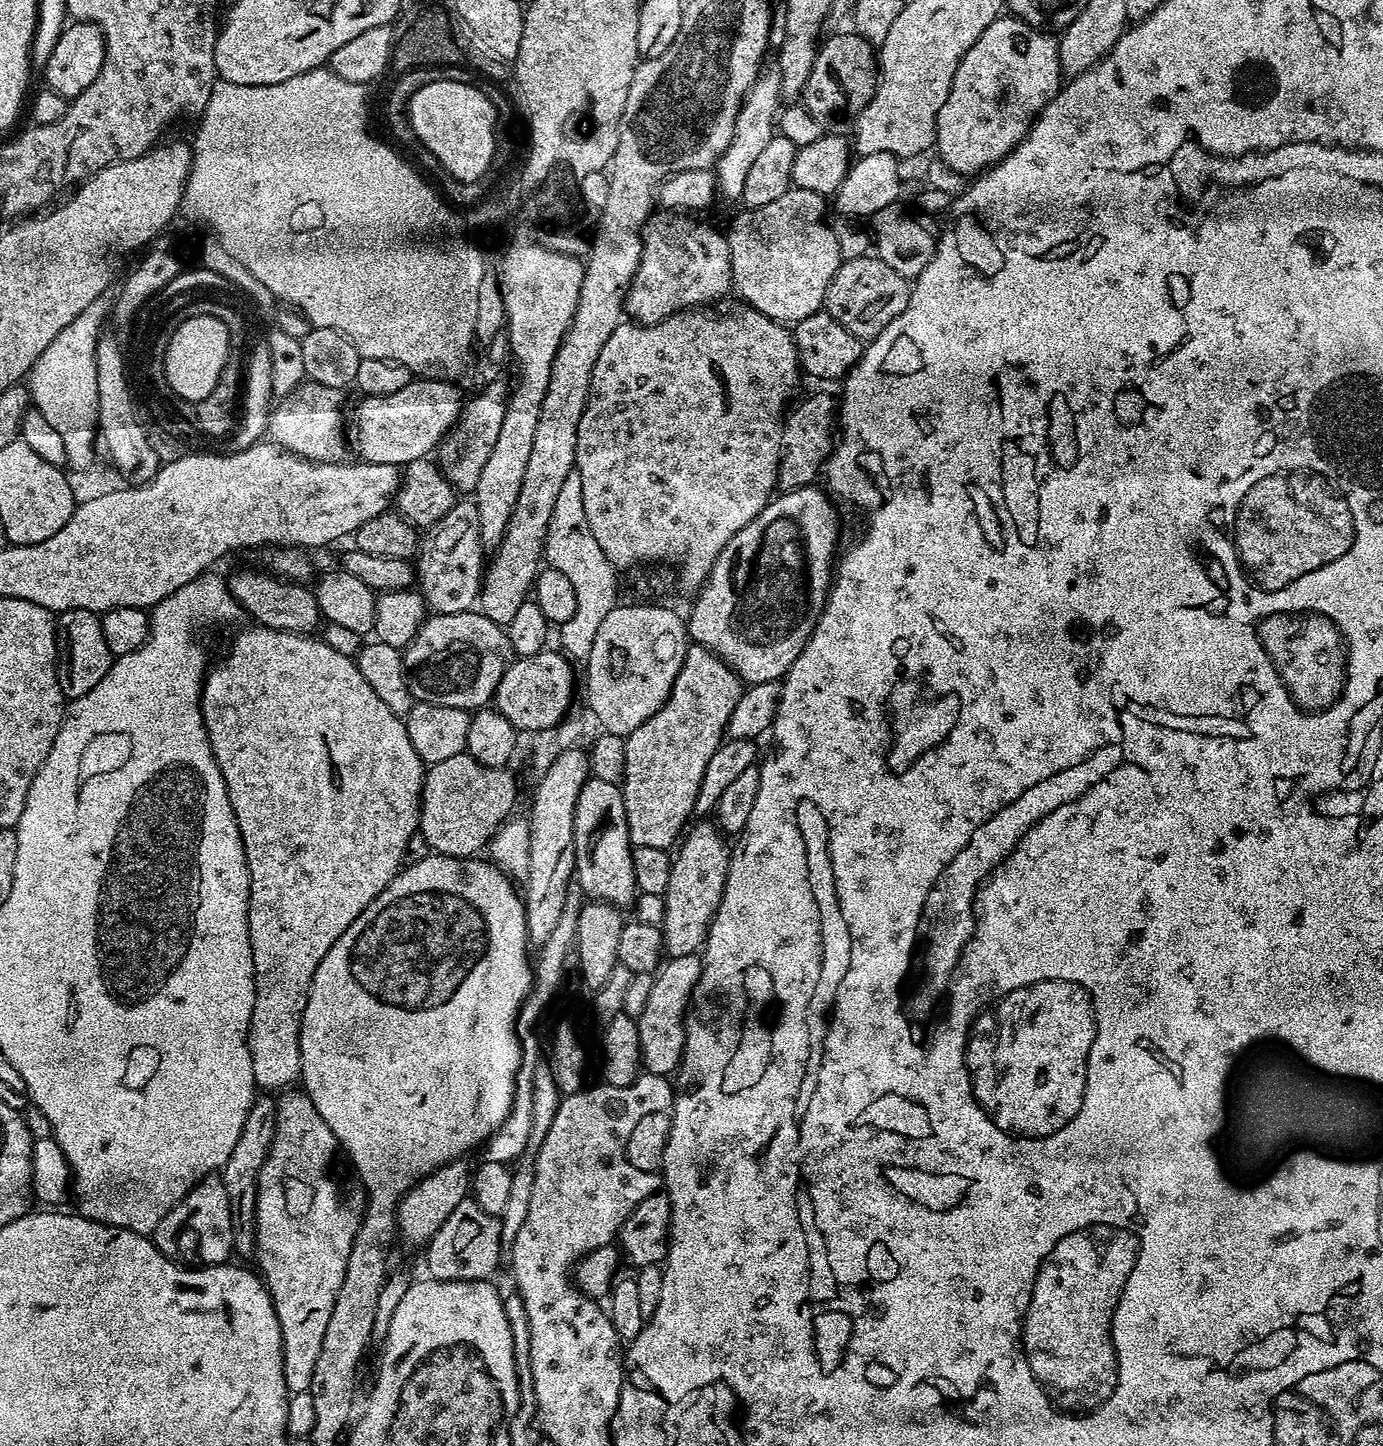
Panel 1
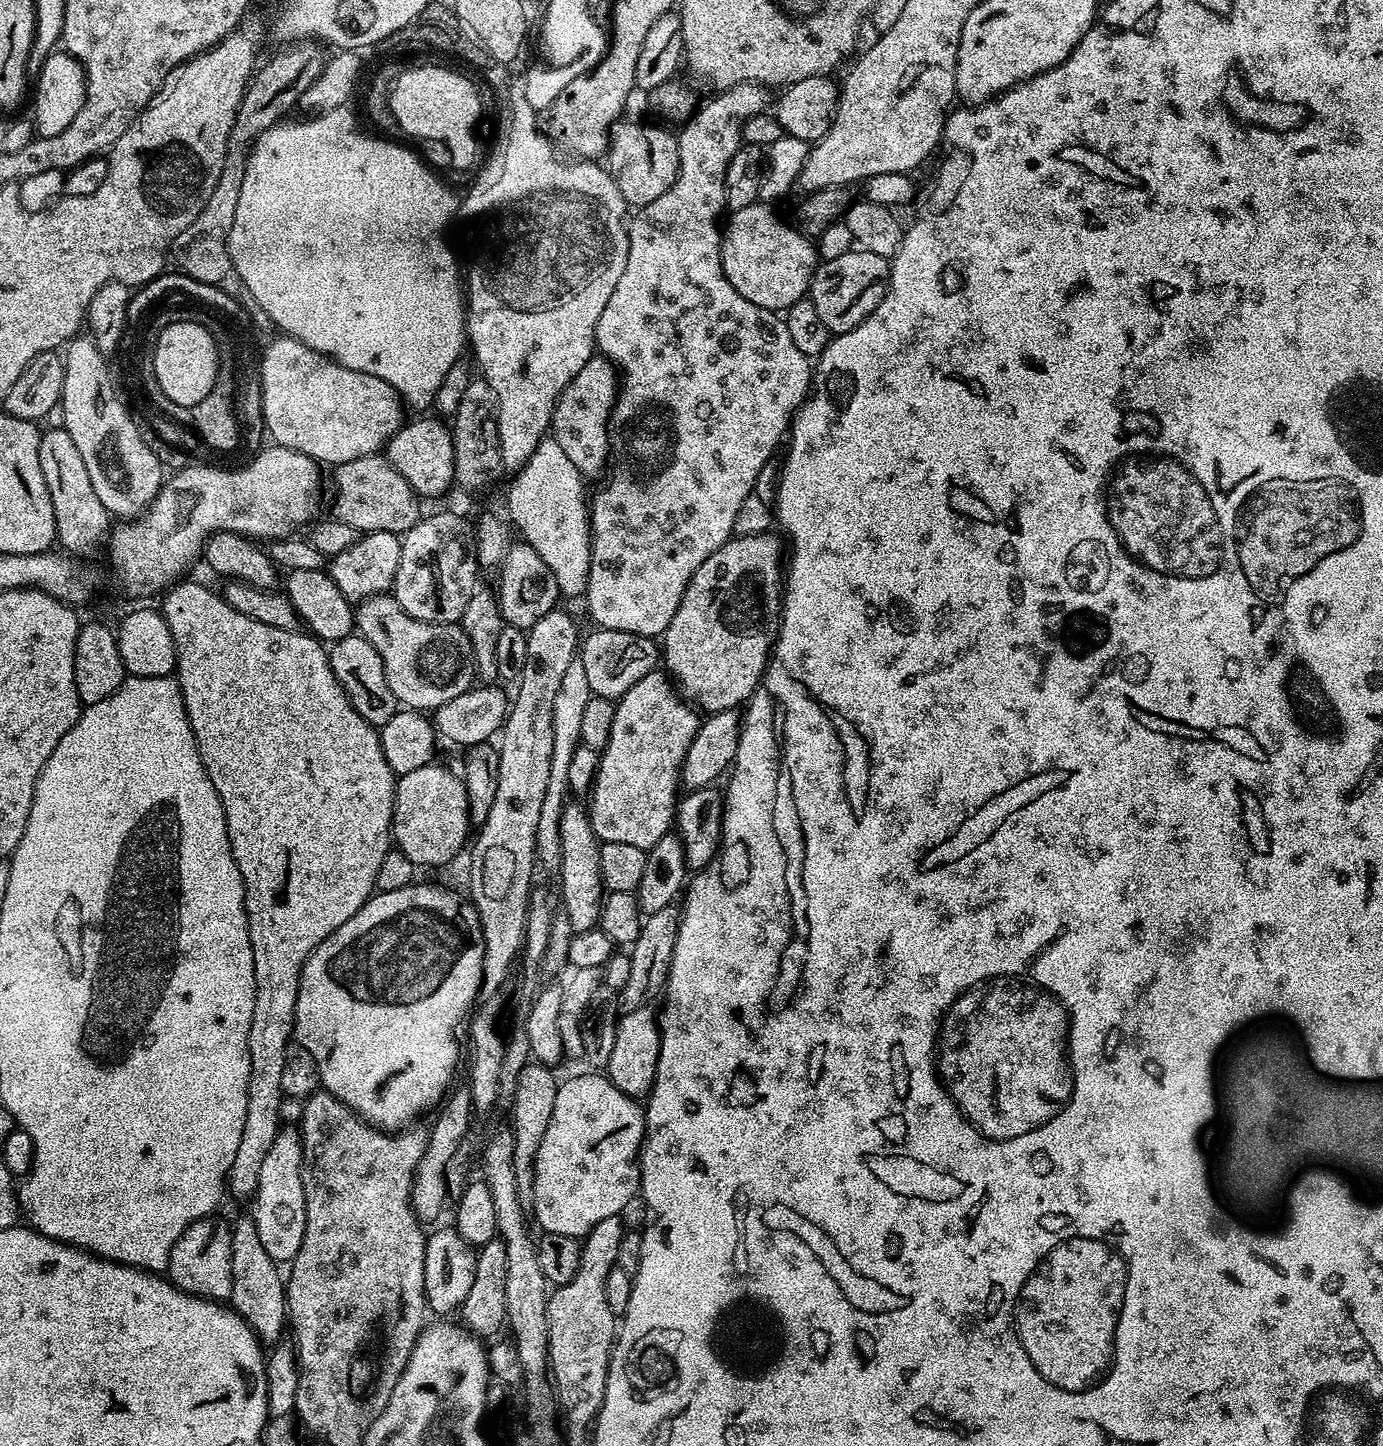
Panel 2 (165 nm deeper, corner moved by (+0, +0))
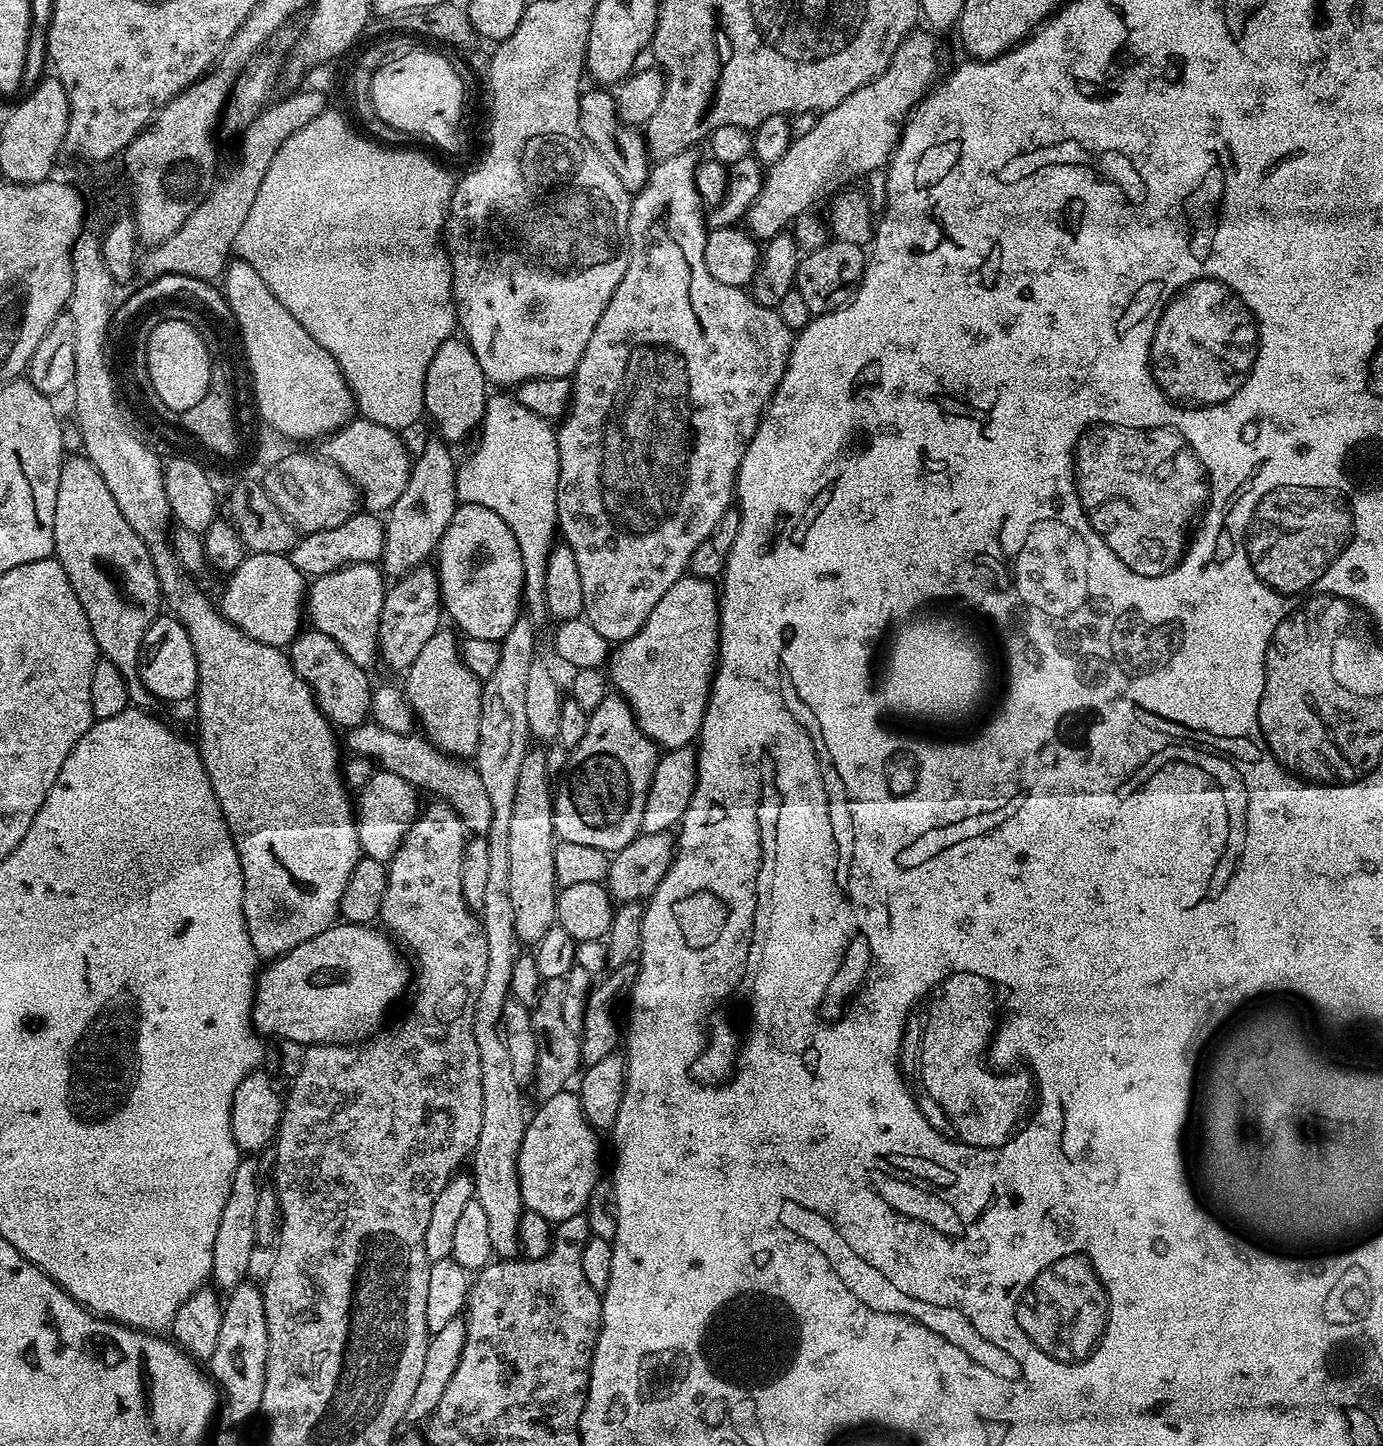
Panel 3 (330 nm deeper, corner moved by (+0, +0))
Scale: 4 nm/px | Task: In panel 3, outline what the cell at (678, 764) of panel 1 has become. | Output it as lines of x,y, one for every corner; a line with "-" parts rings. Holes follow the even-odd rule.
619,694
606,695
597,708
588,713
586,734
582,734
578,746
570,749
564,771
555,781
552,798
555,835
561,841
592,846
607,854
630,846
642,832
642,810
646,810
646,794
654,778
657,759
658,745
642,734
632,706

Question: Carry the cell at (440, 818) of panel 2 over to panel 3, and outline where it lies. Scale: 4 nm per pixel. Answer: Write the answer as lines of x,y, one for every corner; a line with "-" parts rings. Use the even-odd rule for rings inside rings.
376,770
365,782
364,787
359,789
358,799
354,804
358,842
364,856
383,862
391,860
417,818
416,796
418,796
417,789
407,784
402,778
398,778
398,774

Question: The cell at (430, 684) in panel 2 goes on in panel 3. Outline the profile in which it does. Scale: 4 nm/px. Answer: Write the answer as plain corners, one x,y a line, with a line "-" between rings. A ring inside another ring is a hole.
351,564
325,576
317,576
307,585
306,616
309,621
312,619
311,627
326,634
326,638
334,638
334,642
342,646
346,658
365,670
371,669
371,664
378,660
378,622
384,605
384,582
386,576
376,564

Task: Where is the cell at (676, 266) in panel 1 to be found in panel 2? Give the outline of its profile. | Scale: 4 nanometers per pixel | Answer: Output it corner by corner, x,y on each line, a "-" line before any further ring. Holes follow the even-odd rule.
736,84
733,88
725,88
719,91
712,101
701,107
683,125
684,128
678,132
680,142
680,169
676,175
676,180
670,186
670,190
666,190
666,194
662,194
662,198
654,198
654,202
650,202
645,208
639,209
635,213
636,217
631,217
628,224
628,257
626,258
626,270
622,274
622,278
618,278
618,286
614,286
614,294
610,294
610,302
606,302
606,310
602,310
602,318
598,318
598,326
596,327
596,348
599,355
605,356
610,363
617,369
619,388
616,393
616,404
612,407
612,413
608,419
608,442
610,445
610,472
612,468
612,481
605,486
601,492
591,493
590,496
590,515
588,517
588,525
592,528
592,549
590,550
590,568
588,570
588,585
584,591
583,599
588,600
588,612
592,615
593,625
605,628
606,630
622,630
626,634
638,634
639,636
651,636
653,638
663,637
666,626
670,626
670,618
674,618
674,610
678,610
678,602
682,602
682,594
686,594
686,586
690,582
690,578
698,570
698,566
702,566
702,562
706,562
706,558
710,558
710,554
714,554
714,550
718,550
727,540
733,539
734,518
738,518
738,510
742,510
742,502
746,502
746,494
750,494
750,490
754,486
754,482
758,478
758,474
762,469
769,467
768,459
772,456
772,451
776,447
781,447
782,441
785,439
786,433
790,428
790,421
795,416
796,411
804,404
808,398
809,391
812,386
812,378
814,375
813,365
810,358
806,354
802,354
802,350
798,350
798,346
794,346
794,342
790,338
790,330
786,330
783,319
777,313
754,306
754,302
746,302
746,298
742,298
742,294
738,294
738,290
734,290
734,286
730,286
730,282
724,273
724,267
720,261
720,242
722,239
721,225
716,225
716,219
720,216
720,211
725,211
724,203
724,179
726,178
726,166
730,166
730,158
734,158
734,154
740,149
742,143
742,133
744,123
748,121
754,114
765,111
770,104
770,96
768,100
769,89
762,84

